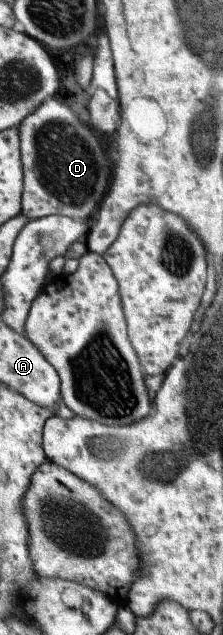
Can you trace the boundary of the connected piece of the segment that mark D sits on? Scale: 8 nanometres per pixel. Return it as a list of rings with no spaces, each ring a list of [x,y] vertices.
[[[49,98],[21,124],[20,143],[24,159],[22,214],[29,220],[61,214],[78,221],[92,220],[108,194],[111,166],[91,125],[81,122],[65,102]]]

